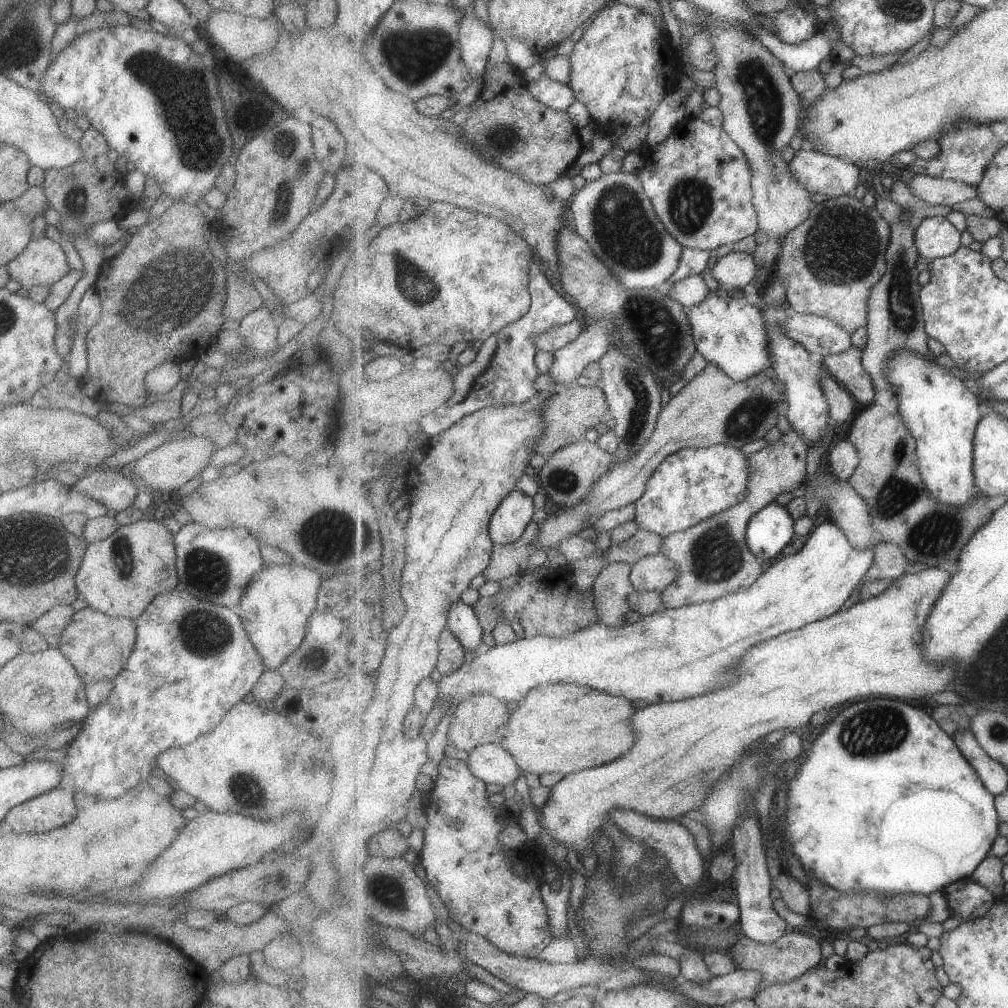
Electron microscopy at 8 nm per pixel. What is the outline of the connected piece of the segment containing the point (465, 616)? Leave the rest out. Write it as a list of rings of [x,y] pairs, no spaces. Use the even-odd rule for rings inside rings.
[[[457,600],[457,604],[453,604],[453,610],[449,612],[448,627],[467,652],[479,654],[484,650],[483,628],[471,605]]]

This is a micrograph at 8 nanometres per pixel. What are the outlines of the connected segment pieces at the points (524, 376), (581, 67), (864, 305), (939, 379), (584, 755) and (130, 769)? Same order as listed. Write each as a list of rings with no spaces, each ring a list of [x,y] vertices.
[[[536,256],[532,264],[530,288],[532,291],[532,307],[521,320],[517,320],[513,324],[507,324],[501,332],[496,334],[498,349],[495,358],[493,358],[491,366],[477,379],[469,396],[454,407],[445,404],[421,419],[419,424],[427,435],[433,437],[441,434],[441,432],[451,428],[453,424],[457,424],[464,416],[473,414],[483,408],[495,404],[521,404],[537,394],[535,380],[541,376],[541,370],[535,366],[537,345],[533,338],[543,336],[543,332],[549,332],[551,328],[573,322],[575,318],[578,318],[579,306],[571,304],[559,290],[555,290],[551,280],[543,274],[541,264]]]
[[[618,1],[606,6],[587,25],[586,31],[580,40],[574,43],[570,54],[569,83],[576,100],[582,103],[598,131],[615,136],[613,150],[605,154],[599,164],[604,174],[616,173],[621,170],[623,158],[629,153],[617,146],[616,141],[629,127],[636,127],[648,122],[657,112],[665,96],[675,91],[676,81],[684,72],[684,58],[681,52],[676,52],[671,44],[666,22],[663,16],[651,16],[643,8],[634,8]]]
[[[854,196],[813,205],[809,218],[783,239],[775,268],[791,311],[828,318],[850,335],[867,327],[871,292],[889,268],[890,238],[889,222]]]
[[[899,350],[887,362],[887,376],[899,396],[899,414],[917,440],[920,471],[937,502],[961,508],[979,496],[974,473],[976,430],[985,410],[970,384],[941,366],[937,357],[929,360],[911,350]]]
[[[569,683],[543,684],[543,686],[540,686],[539,688],[533,688],[527,695],[527,698],[525,698],[522,703],[518,703],[518,707],[510,714],[511,718],[509,718],[509,724],[505,724],[507,736],[501,740],[500,744],[513,754],[517,759],[519,766],[522,770],[525,770],[525,772],[531,772],[537,775],[543,775],[545,773],[562,773],[566,775],[573,774],[573,772],[581,772],[620,759],[621,756],[625,756],[627,752],[632,750],[633,746],[637,744],[637,732],[633,730],[633,714],[635,714],[639,705],[640,704],[625,698],[625,696],[615,696],[615,694],[603,692],[589,686]]]
[[[170,590],[169,592],[162,592],[149,601],[147,608],[137,618],[134,618],[136,626],[136,639],[133,645],[133,650],[127,658],[127,662],[123,664],[121,672],[113,678],[113,688],[109,692],[109,696],[93,710],[89,710],[86,717],[82,720],[82,728],[79,729],[75,739],[61,752],[54,754],[54,757],[61,764],[62,778],[69,776],[73,780],[73,790],[75,792],[83,792],[83,794],[91,794],[97,798],[117,798],[121,796],[125,790],[129,790],[131,786],[145,782],[151,774],[151,768],[155,766],[155,758],[157,754],[175,748],[175,746],[185,746],[189,742],[193,742],[197,736],[209,732],[215,728],[215,724],[221,720],[221,716],[233,706],[237,704],[253,688],[255,682],[261,673],[265,670],[261,656],[257,654],[257,650],[251,646],[249,637],[242,627],[241,618],[237,614],[236,609],[224,606],[217,606],[216,604],[209,604],[204,600],[197,600],[191,596],[187,591]]]

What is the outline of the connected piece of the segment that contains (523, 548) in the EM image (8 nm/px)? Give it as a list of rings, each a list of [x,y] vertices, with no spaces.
[[[532,522],[516,543],[507,546],[496,545],[492,562],[483,574],[486,580],[495,581],[500,585],[509,576],[546,563],[547,556],[539,544],[539,531],[539,526]]]

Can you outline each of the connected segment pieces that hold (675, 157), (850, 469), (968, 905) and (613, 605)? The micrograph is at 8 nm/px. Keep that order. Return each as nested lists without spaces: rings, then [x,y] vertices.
[[[686,116],[663,144],[651,148],[643,143],[639,151],[644,165],[636,172],[657,214],[681,246],[716,249],[723,245],[730,246],[759,231],[758,212],[753,204],[752,166],[744,149],[724,128],[715,128],[713,124],[703,122],[700,116]]]
[[[850,438],[838,441],[829,449],[826,463],[839,480],[849,480],[861,462],[859,450]]]
[[[970,878],[949,884],[943,888],[943,892],[952,914],[961,916],[964,921],[985,916],[996,902],[993,892],[989,892],[979,882],[973,882]]]
[[[617,561],[608,563],[592,586],[595,604],[599,610],[599,621],[617,628],[625,624],[631,612],[629,594],[635,590],[630,579],[633,565]]]

